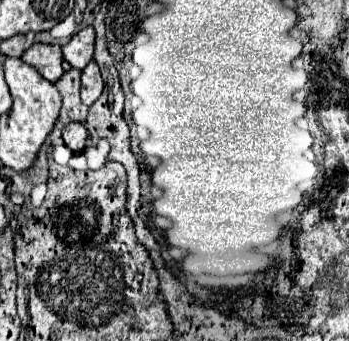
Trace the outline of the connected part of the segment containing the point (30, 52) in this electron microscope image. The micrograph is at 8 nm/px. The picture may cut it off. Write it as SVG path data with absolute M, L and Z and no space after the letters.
M33 43L23 55L21 59L25 63L31 63L33 67L39 67L39 73L55 83L61 75L63 75L63 55L61 55L61 47L59 45L45 45L45 43Z

